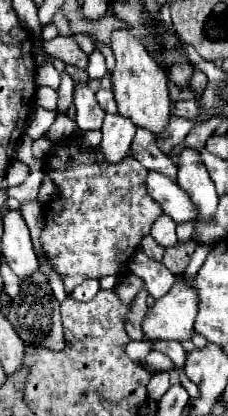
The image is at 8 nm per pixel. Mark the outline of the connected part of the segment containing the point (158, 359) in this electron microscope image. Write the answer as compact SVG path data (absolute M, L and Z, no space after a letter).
M151 350L149 352L149 356L147 356L147 360L145 360L149 366L153 366L153 368L157 368L159 372L161 370L173 370L175 366L173 366L173 362L169 362L169 358L165 356L165 354L161 354L161 352L157 352L157 350Z

